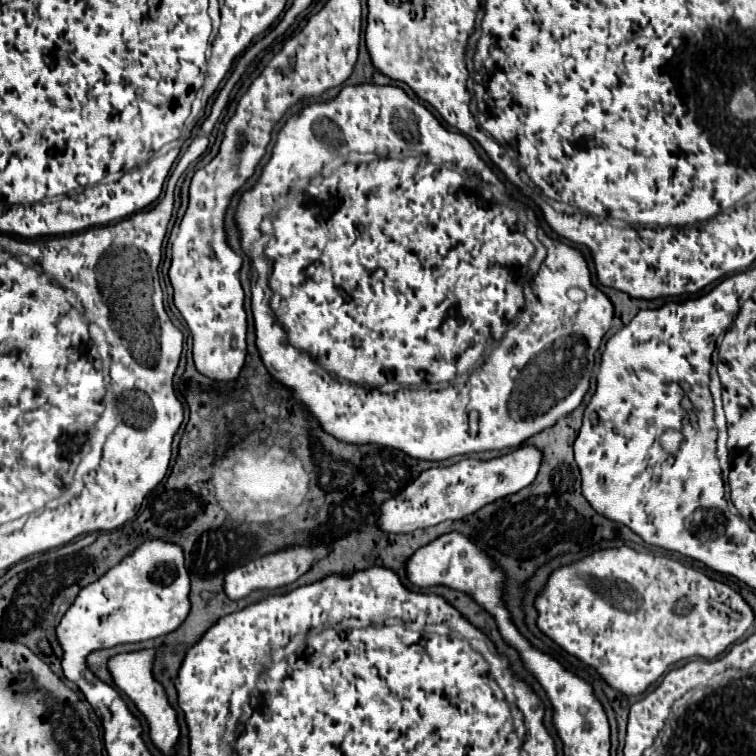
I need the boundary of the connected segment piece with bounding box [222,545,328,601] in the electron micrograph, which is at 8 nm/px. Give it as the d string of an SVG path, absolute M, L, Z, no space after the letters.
M324 545L314 547L314 549L308 549L308 547L292 547L292 549L282 549L282 551L264 555L260 559L250 561L248 565L242 565L242 567L236 567L236 569L228 571L228 575L224 575L224 585L222 585L224 587L224 593L226 593L228 599L238 601L238 599L244 599L252 591L258 591L258 589L262 591L262 589L278 589L282 585L290 585L300 575L304 575L312 567L312 563L316 559L322 559L326 555L328 555L328 549Z

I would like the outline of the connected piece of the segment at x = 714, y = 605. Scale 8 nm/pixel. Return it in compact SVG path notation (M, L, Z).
M626 545L598 549L576 563L568 563L552 571L536 595L534 607L538 611L538 629L580 663L596 669L604 681L622 695L644 693L648 685L652 685L670 665L682 659L714 659L728 645L738 641L754 623L752 607L726 583L720 583L704 571L686 567L668 556L638 553Z

